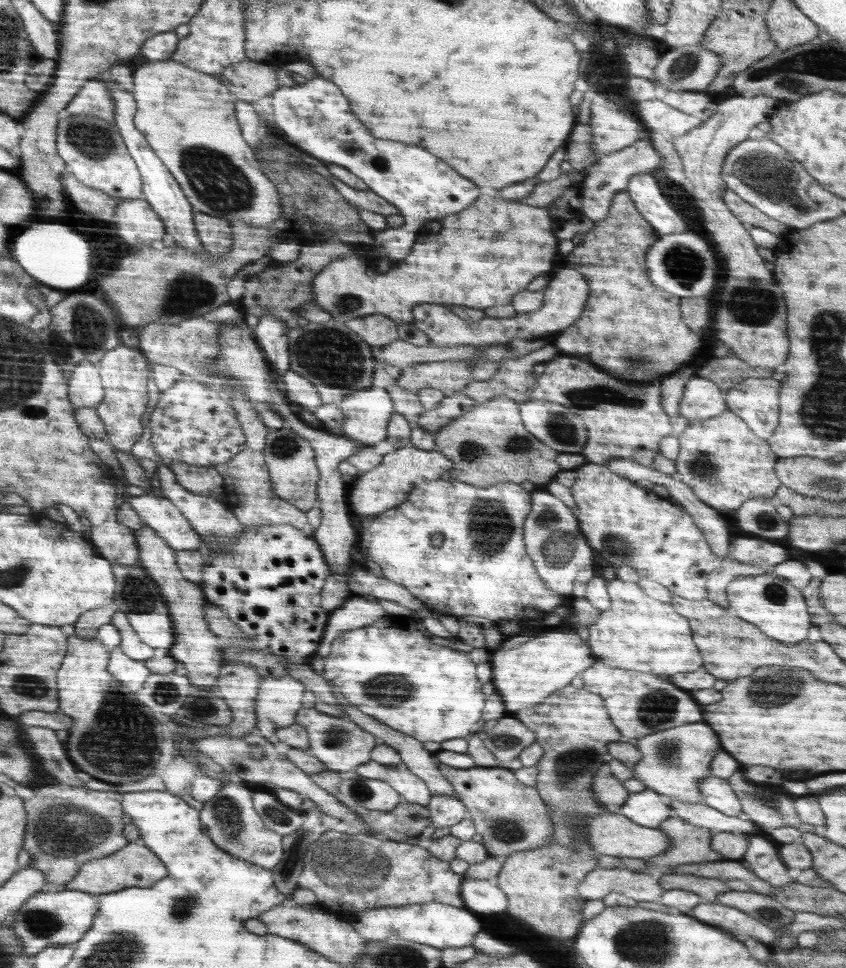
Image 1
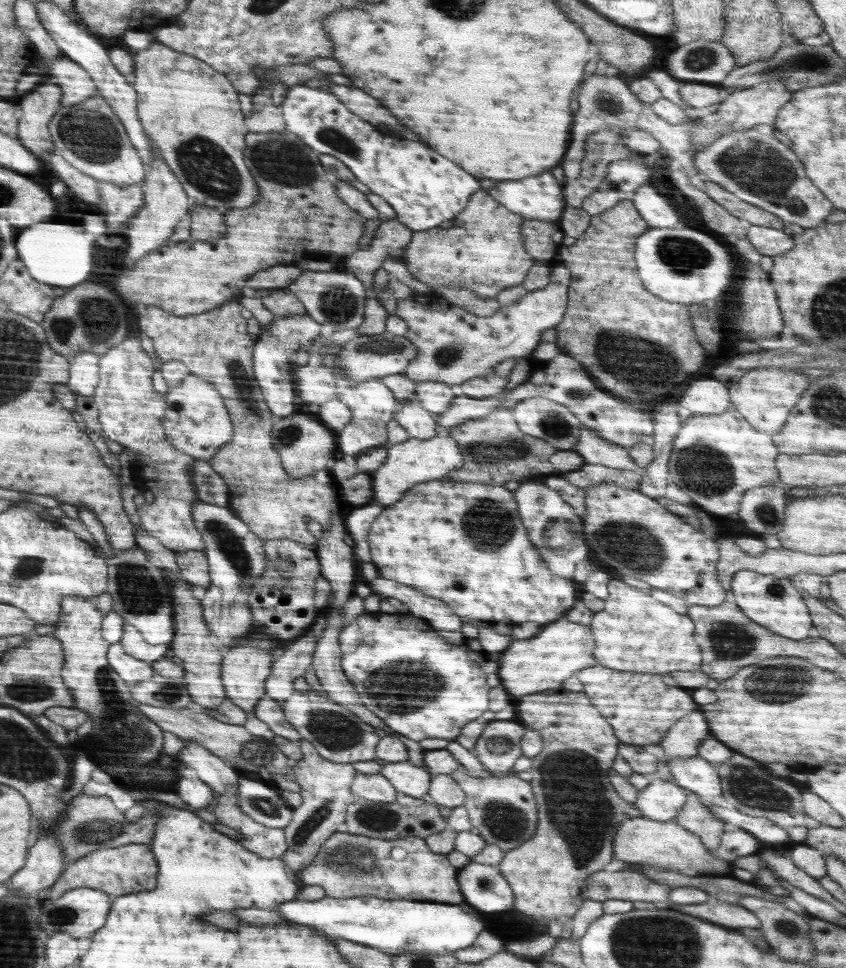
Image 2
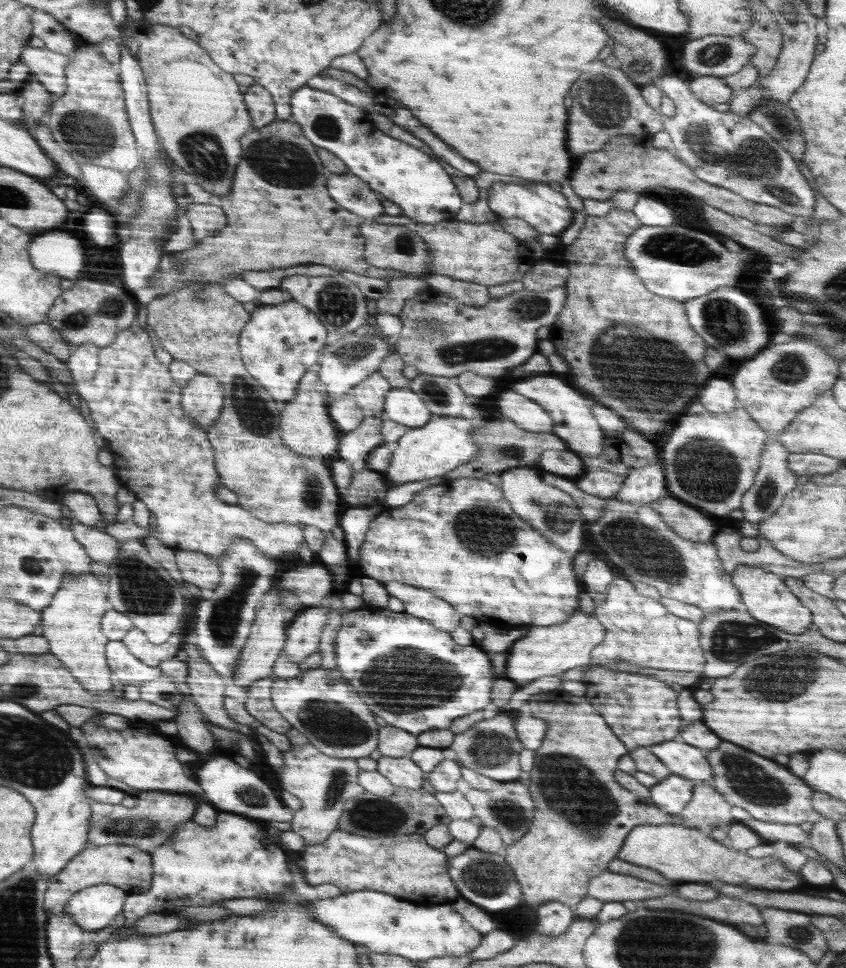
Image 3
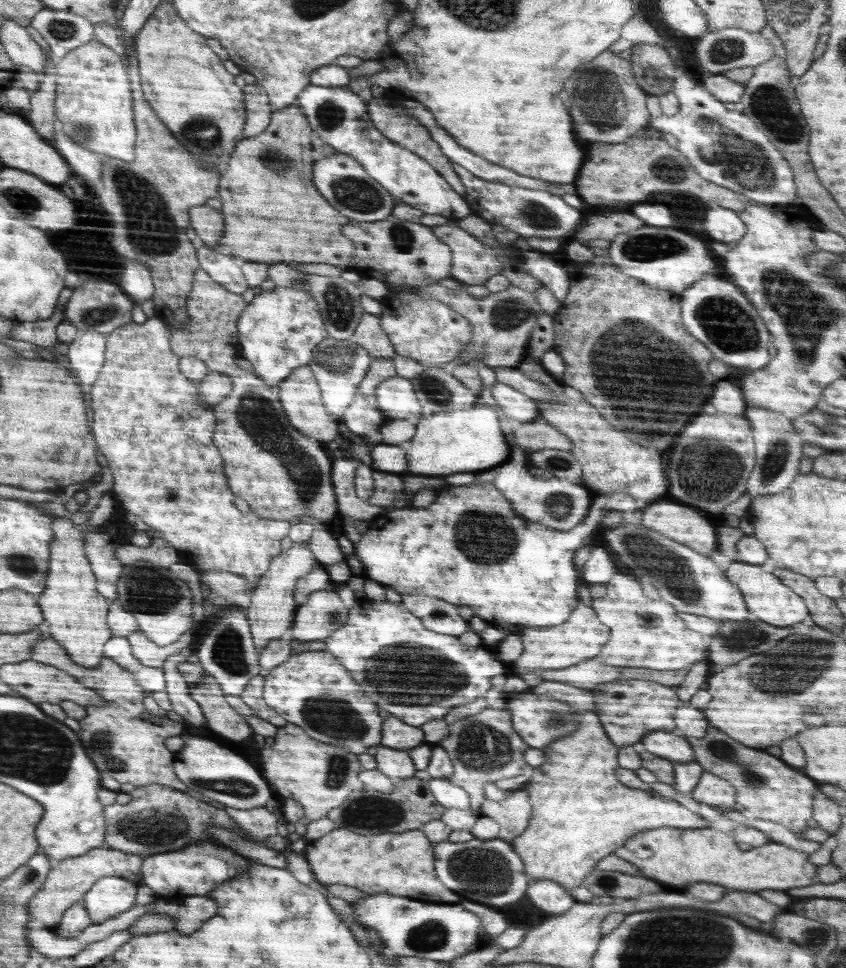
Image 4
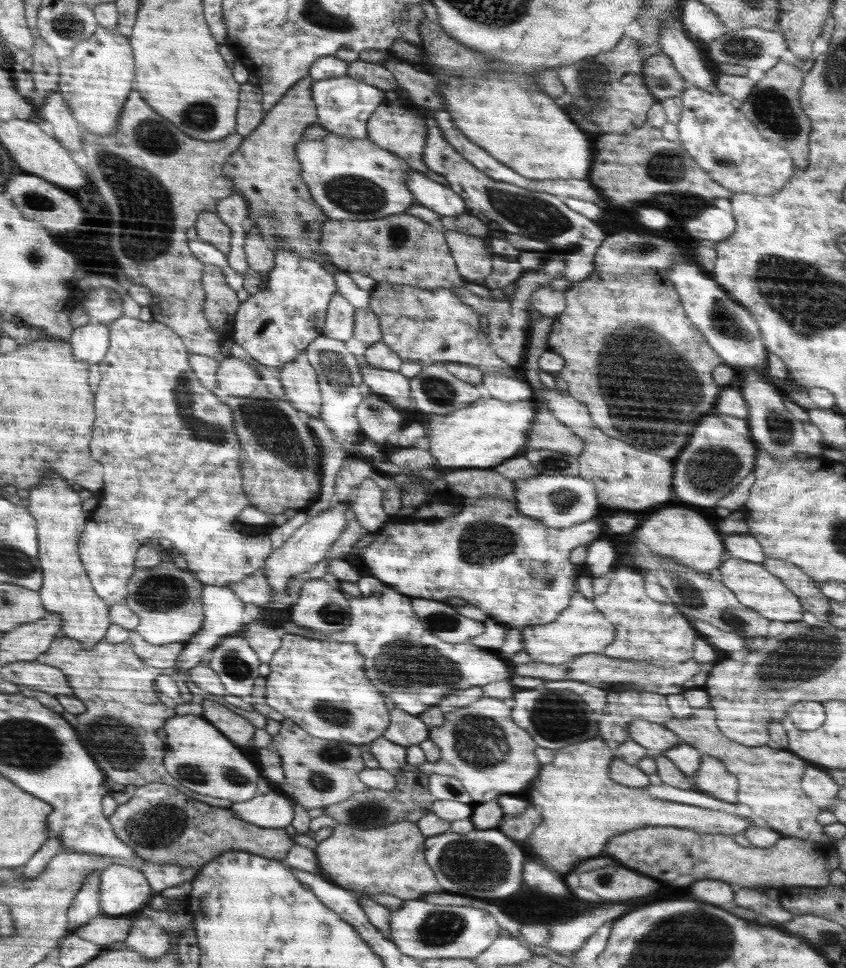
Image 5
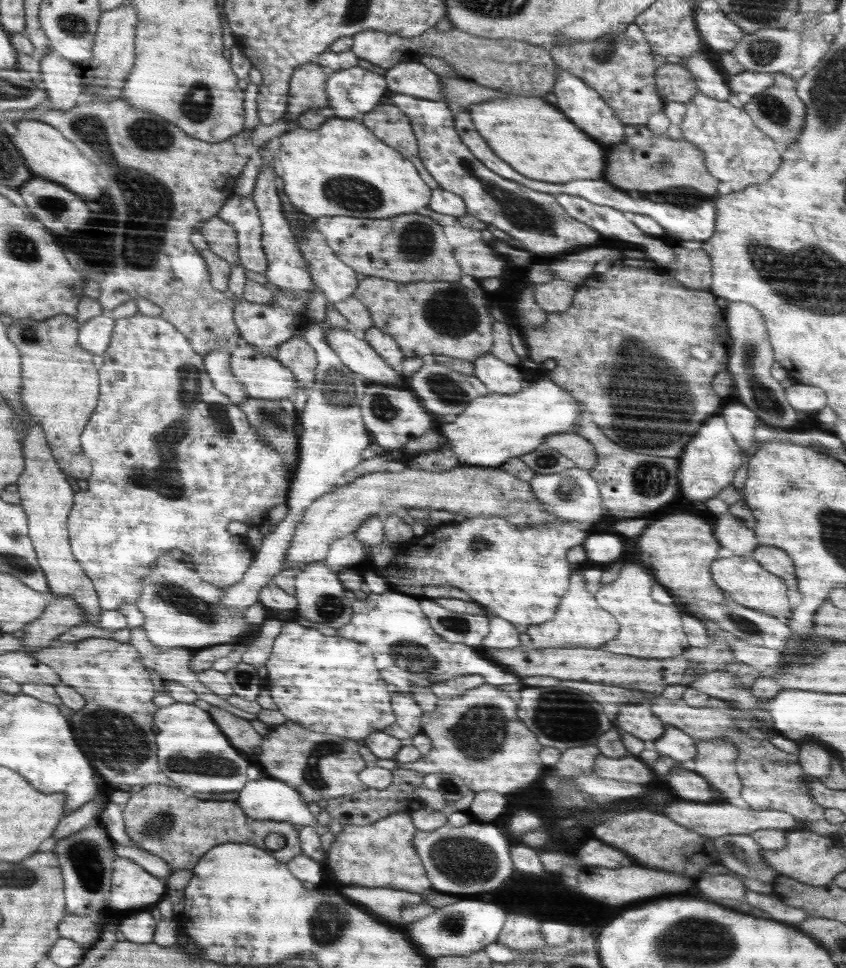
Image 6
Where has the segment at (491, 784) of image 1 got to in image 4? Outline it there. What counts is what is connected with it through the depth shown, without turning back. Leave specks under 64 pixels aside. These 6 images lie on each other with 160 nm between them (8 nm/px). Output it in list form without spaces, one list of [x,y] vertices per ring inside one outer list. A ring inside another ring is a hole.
[[[514,789],[508,794],[504,800],[488,800],[485,797],[481,802],[479,815],[493,818],[499,824],[499,838],[512,842],[529,825],[532,807],[525,789]]]

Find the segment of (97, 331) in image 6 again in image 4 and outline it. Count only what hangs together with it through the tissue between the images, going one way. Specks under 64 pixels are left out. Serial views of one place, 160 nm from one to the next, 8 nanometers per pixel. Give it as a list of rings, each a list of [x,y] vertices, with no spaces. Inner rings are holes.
[[[95,330],[81,331],[69,344],[68,362],[72,371],[88,387],[96,382],[104,365],[106,336]]]

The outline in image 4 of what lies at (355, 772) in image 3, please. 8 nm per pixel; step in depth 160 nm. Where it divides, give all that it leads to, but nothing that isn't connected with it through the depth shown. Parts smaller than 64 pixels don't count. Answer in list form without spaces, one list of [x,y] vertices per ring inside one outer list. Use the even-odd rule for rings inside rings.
[[[287,723],[285,726],[278,727],[278,732],[274,736],[274,743],[265,746],[261,750],[263,758],[262,776],[269,782],[275,791],[275,796],[280,799],[291,798],[298,801],[304,809],[305,819],[310,822],[323,819],[336,807],[344,803],[354,791],[366,788],[366,785],[359,780],[363,771],[359,757],[356,753],[345,751],[343,748],[324,744],[318,740],[312,740],[303,729],[296,724]]]

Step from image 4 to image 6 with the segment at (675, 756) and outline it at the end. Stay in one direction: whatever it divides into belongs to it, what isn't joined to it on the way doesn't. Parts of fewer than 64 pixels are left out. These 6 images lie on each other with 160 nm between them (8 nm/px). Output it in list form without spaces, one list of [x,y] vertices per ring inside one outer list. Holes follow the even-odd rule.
[[[620,704],[616,724],[624,732],[630,732],[642,740],[656,740],[664,732],[664,724],[640,704]]]

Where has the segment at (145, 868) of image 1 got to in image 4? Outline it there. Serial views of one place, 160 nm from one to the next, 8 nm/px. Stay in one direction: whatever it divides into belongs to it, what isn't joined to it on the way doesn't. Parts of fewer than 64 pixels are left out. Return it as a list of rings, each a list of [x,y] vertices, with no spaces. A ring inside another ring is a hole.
[[[99,847],[82,856],[75,856],[54,863],[44,884],[30,899],[27,909],[34,925],[54,928],[61,922],[65,910],[78,903],[98,880],[107,876],[119,876],[140,884],[143,883],[143,857],[120,850]]]

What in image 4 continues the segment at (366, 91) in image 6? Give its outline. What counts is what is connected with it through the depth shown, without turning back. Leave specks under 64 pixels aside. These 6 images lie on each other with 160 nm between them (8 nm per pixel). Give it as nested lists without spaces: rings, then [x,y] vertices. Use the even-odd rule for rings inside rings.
[[[310,84],[301,92],[296,102],[305,112],[315,136],[326,141],[339,153],[346,153],[363,164],[364,170],[384,185],[397,202],[413,206],[424,215],[440,214],[440,217],[453,221],[471,214],[464,196],[457,193],[427,160],[390,140],[375,127],[370,108],[348,86],[325,87]]]

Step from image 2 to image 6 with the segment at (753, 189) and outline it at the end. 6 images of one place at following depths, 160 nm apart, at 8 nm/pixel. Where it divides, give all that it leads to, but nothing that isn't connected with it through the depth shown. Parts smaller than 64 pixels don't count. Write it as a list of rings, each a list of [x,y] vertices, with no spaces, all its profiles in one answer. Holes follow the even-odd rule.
[[[700,92],[685,103],[686,112],[679,125],[683,138],[695,144],[705,156],[705,167],[719,181],[728,182],[733,191],[751,184],[766,182],[778,169],[783,159],[777,144],[764,134],[742,108],[724,100],[716,100]]]

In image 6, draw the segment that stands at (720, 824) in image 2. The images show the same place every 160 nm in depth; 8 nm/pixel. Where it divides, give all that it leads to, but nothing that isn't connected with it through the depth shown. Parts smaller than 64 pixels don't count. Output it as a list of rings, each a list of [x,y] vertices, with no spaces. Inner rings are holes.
[[[722,738],[696,740],[696,756],[694,760],[682,764],[682,768],[686,770],[692,770],[692,772],[698,772],[700,776],[704,776],[708,780],[708,784],[714,788],[715,791],[722,792],[727,800],[728,798],[740,798],[742,790],[742,784],[740,784],[740,778],[736,772],[735,763],[738,758],[739,752],[734,743]]]

